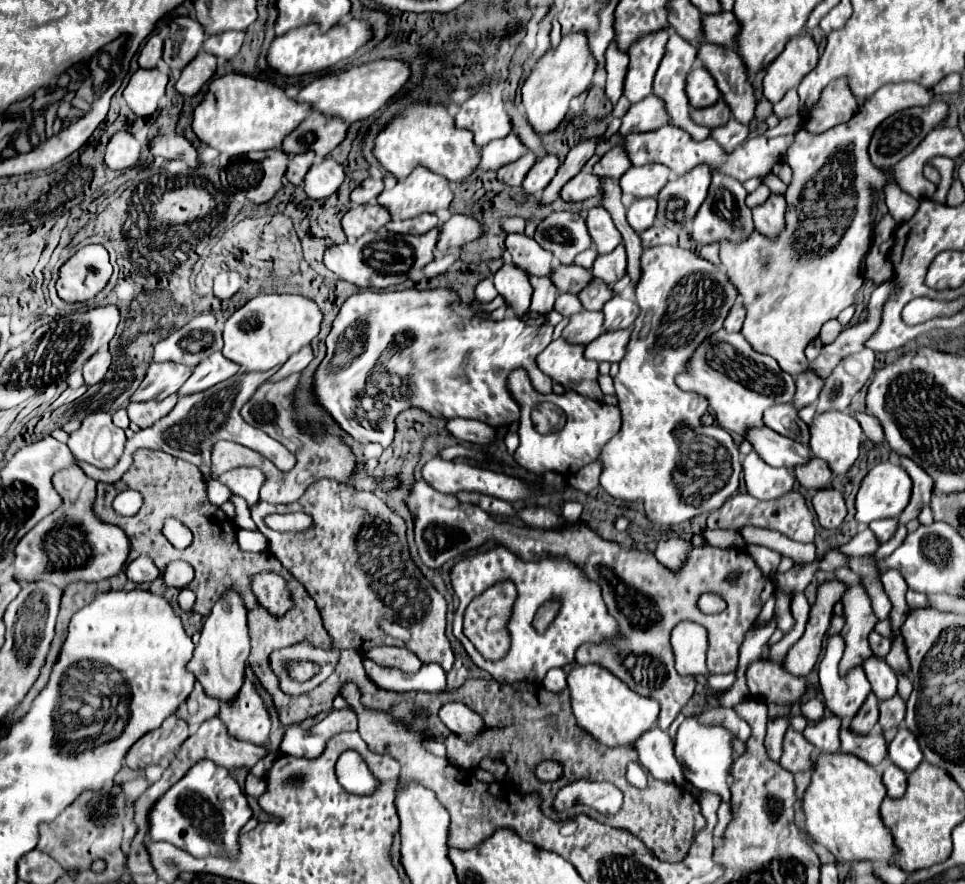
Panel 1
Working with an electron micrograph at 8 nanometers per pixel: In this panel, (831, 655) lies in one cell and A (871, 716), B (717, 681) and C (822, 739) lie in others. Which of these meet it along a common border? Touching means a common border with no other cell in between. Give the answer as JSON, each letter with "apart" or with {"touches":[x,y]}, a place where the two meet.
{"A":{"touches":[860,708]},"B":"apart","C":{"touches":[836,716]}}

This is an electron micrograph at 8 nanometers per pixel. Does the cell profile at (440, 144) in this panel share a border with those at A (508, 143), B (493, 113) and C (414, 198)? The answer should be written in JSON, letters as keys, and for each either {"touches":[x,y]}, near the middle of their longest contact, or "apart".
{"A":{"touches":[480,158]},"B":{"touches":[467,130]},"C":{"touches":[429,170]}}

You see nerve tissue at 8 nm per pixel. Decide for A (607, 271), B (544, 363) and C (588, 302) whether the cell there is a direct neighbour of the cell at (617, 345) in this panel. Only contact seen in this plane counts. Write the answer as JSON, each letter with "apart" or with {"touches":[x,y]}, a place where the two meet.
{"A":"apart","B":{"touches":[588,358]},"C":"apart"}

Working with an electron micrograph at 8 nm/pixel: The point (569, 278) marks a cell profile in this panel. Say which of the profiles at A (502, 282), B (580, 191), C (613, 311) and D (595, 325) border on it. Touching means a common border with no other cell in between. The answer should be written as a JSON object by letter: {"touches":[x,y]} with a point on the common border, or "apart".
{"A":"apart","B":"apart","C":"apart","D":"apart"}

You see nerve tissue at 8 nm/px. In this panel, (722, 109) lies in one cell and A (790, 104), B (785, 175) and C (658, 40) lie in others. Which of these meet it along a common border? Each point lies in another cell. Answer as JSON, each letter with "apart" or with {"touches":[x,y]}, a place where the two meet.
{"A":"apart","B":"apart","C":"apart"}

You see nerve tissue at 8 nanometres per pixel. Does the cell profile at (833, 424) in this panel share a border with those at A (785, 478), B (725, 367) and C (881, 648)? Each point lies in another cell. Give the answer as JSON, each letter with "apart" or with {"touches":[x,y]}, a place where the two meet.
{"A":"apart","B":"apart","C":"apart"}

